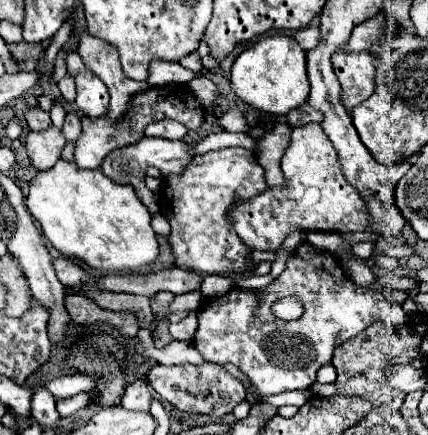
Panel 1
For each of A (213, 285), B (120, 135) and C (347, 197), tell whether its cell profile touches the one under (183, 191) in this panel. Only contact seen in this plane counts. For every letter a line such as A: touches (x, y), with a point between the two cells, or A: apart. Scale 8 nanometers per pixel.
A: touches (217, 273)
B: apart
C: touches (229, 221)

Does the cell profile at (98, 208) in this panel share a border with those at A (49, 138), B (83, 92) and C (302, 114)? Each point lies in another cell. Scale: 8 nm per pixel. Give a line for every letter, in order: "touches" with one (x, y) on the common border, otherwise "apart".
A: touches (47, 169)
B: apart
C: apart

